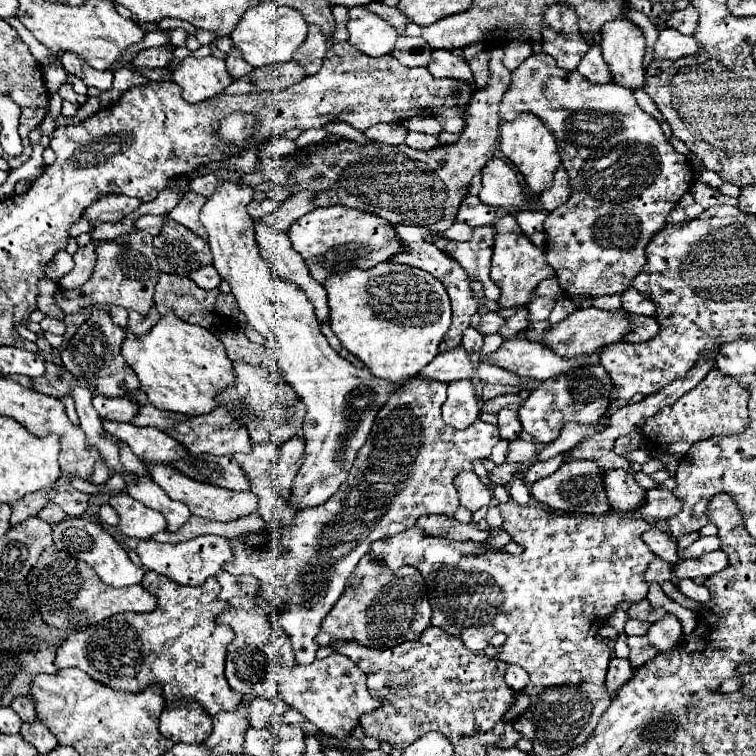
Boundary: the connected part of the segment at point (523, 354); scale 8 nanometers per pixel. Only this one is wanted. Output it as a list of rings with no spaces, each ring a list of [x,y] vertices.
[[[512,339],[504,341],[500,349],[492,355],[486,355],[492,365],[504,367],[508,371],[514,371],[524,377],[536,377],[540,381],[546,381],[560,373],[570,373],[578,367],[586,365],[600,365],[600,351],[586,353],[580,357],[560,357],[550,347],[544,347],[542,343],[532,341],[520,341]]]

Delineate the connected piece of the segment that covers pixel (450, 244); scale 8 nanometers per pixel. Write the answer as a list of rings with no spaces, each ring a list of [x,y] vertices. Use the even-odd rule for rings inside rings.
[[[492,225],[474,229],[472,239],[466,241],[466,243],[450,241],[446,237],[438,237],[438,239],[430,239],[430,241],[434,241],[442,251],[452,255],[466,269],[470,279],[482,281],[486,299],[498,303],[500,289],[488,277],[490,257],[492,257],[492,243],[494,243],[494,227]]]

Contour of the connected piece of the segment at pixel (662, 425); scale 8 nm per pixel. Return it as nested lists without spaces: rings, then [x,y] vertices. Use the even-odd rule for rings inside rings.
[[[712,369],[698,387],[690,389],[682,395],[674,405],[662,407],[656,415],[646,419],[642,425],[642,439],[648,451],[662,451],[662,453],[676,453],[686,455],[686,451],[696,443],[710,439],[714,435],[738,435],[748,425],[748,391],[722,375],[718,369]]]

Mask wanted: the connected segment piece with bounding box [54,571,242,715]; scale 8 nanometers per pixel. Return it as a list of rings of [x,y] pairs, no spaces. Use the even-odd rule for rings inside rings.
[[[148,571],[142,587],[158,599],[152,613],[117,614],[68,635],[56,653],[56,667],[78,667],[92,679],[120,691],[142,691],[150,683],[160,683],[166,703],[194,699],[204,705],[210,715],[234,711],[242,695],[232,691],[224,677],[226,649],[234,639],[234,631],[228,625],[216,623],[218,615],[232,607],[218,599],[220,585],[216,579],[210,577],[210,581],[190,587]]]

